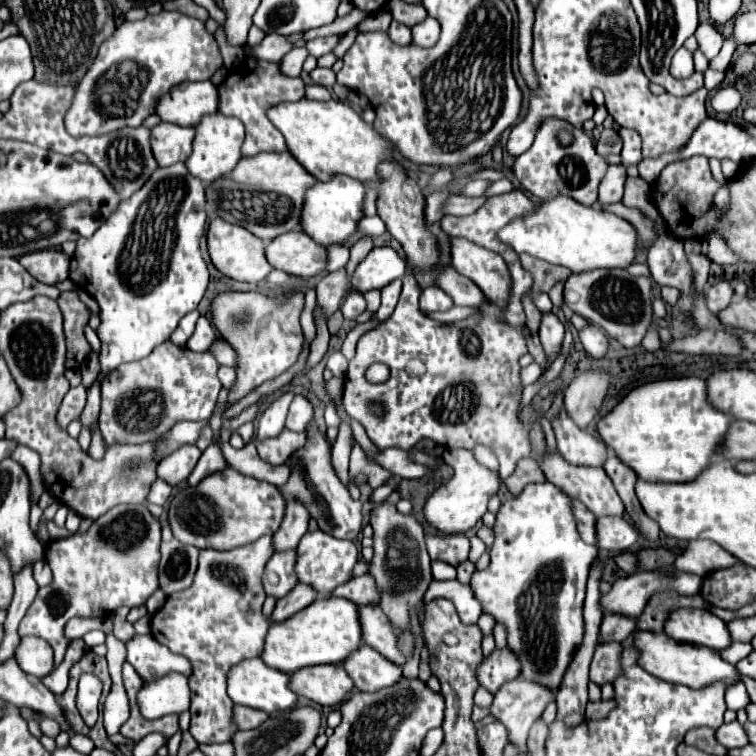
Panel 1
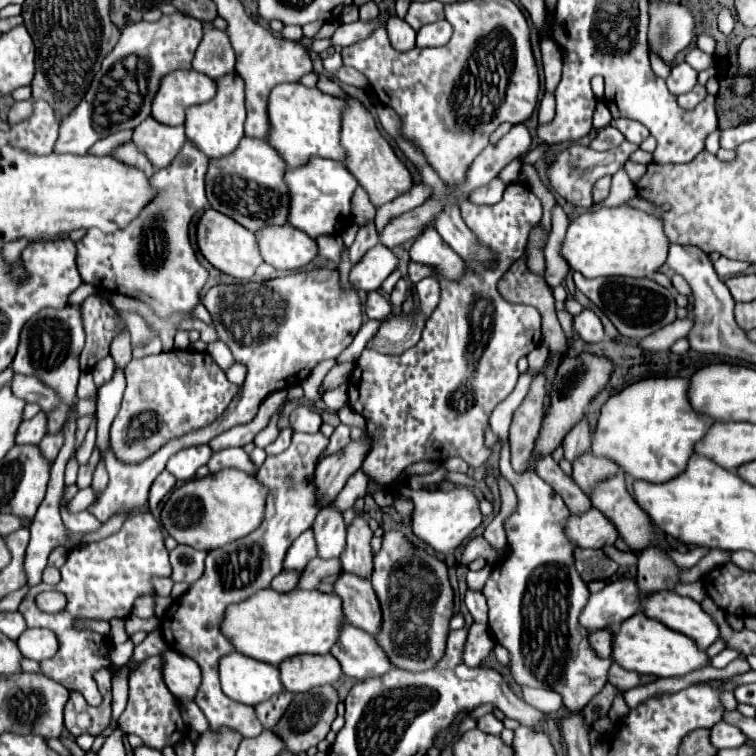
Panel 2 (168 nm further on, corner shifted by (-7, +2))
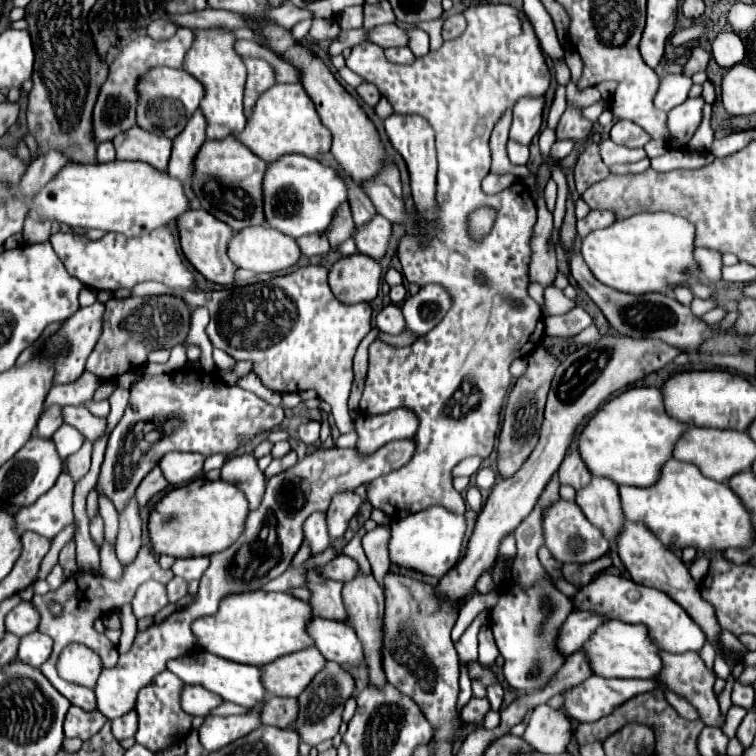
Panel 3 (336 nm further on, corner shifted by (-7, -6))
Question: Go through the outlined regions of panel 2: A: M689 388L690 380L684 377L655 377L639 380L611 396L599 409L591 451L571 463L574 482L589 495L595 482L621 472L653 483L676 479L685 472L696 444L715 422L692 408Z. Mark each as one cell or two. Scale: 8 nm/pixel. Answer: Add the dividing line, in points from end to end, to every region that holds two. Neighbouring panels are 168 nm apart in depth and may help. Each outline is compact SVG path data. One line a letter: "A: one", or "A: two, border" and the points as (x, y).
A: two, border (590, 451), (595, 455), (603, 455), (613, 459), (622, 471)

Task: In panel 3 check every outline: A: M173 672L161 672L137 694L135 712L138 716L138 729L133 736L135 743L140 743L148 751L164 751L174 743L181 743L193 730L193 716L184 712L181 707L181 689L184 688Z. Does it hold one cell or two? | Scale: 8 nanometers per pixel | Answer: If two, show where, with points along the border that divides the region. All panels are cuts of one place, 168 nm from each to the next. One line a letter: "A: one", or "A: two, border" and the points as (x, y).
A: one

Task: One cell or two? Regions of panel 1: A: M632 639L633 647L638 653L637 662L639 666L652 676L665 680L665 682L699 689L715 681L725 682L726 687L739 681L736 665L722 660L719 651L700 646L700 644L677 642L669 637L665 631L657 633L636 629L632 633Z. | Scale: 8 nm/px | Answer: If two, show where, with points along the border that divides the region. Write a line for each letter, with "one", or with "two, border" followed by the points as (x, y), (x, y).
A: one

